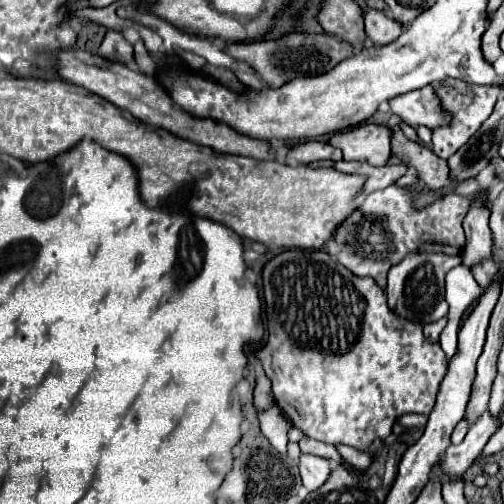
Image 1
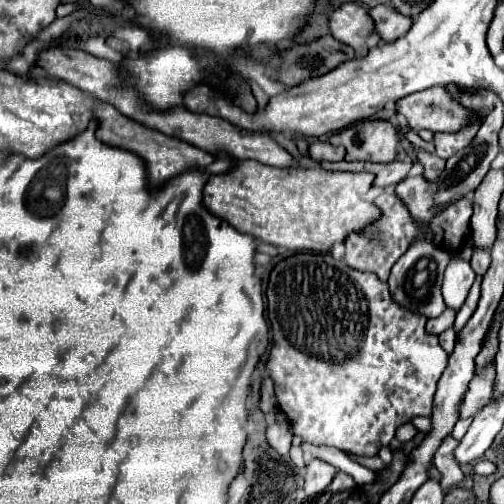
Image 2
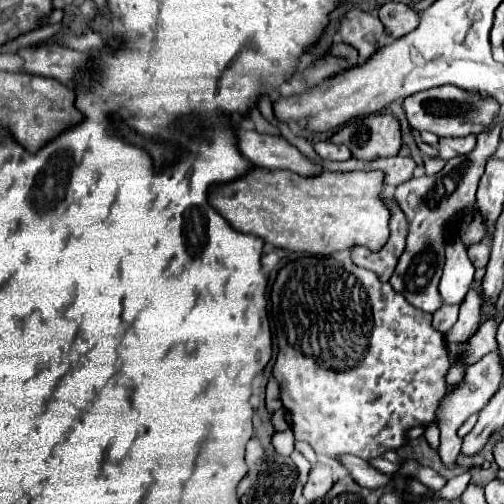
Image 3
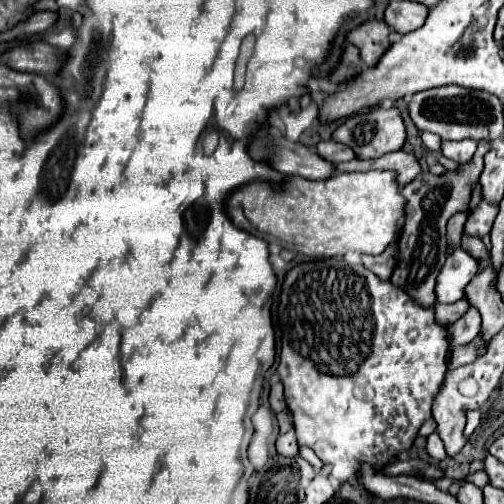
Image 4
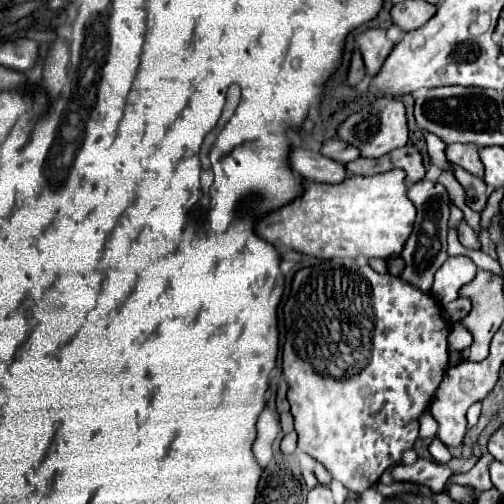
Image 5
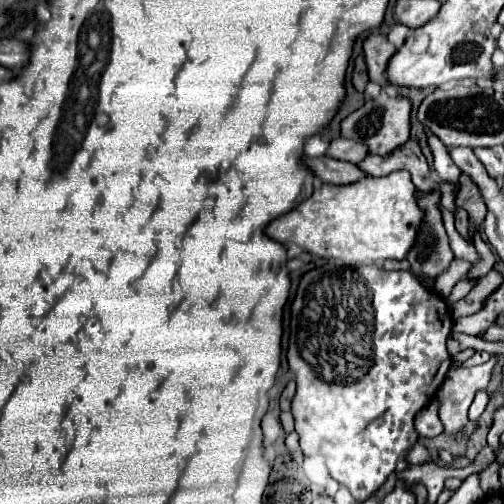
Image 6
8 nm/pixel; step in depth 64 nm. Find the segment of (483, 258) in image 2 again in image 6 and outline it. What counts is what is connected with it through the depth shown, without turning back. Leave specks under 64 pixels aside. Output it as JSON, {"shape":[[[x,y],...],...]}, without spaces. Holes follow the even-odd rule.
{"shape":[[[458,208],[458,212],[454,214],[454,218],[456,218],[456,230],[460,232],[460,236],[464,238],[464,240],[470,240],[470,222],[468,222],[468,212],[466,210],[462,210],[462,208]]]}

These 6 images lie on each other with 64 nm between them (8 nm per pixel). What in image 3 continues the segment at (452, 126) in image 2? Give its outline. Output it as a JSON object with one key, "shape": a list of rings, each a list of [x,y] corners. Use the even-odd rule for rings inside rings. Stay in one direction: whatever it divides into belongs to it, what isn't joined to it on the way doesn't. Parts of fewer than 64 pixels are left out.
{"shape":[[[440,86],[412,94],[402,102],[402,108],[416,132],[428,130],[438,136],[468,136],[484,132],[484,128],[490,128],[494,116],[500,112],[500,104],[494,98],[476,92],[464,92],[462,88],[454,86]]]}

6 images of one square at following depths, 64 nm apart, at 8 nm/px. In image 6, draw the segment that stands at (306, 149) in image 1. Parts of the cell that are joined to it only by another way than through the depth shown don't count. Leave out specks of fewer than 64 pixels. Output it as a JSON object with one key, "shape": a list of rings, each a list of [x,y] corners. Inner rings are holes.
{"shape":[[[336,138],[330,142],[326,156],[328,158],[336,158],[336,160],[346,160],[346,162],[360,162],[364,156],[368,154],[368,150],[364,148],[364,144],[356,144],[348,138]]]}

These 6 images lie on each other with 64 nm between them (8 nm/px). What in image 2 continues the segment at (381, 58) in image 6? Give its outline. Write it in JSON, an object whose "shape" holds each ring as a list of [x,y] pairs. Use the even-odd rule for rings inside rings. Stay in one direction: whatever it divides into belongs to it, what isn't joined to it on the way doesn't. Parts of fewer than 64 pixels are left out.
{"shape":[[[344,2],[334,12],[328,14],[328,24],[330,34],[336,40],[352,46],[356,50],[356,56],[364,56],[364,52],[368,52],[366,40],[374,32],[374,28],[372,18],[362,6],[354,2]]]}

